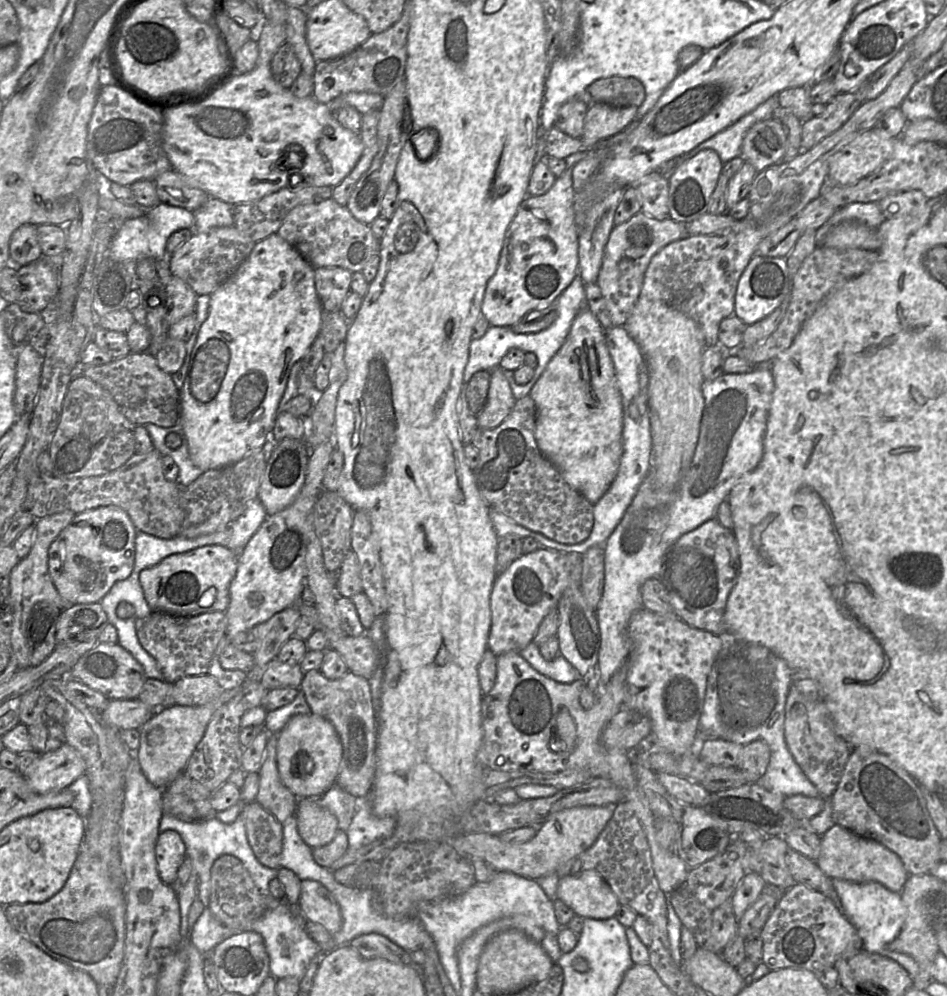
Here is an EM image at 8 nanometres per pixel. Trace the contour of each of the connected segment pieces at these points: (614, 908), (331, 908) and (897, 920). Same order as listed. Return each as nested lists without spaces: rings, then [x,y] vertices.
[[[593,870],[561,877],[556,897],[583,918],[613,918],[621,906],[608,883]]]
[[[301,881],[297,905],[307,920],[322,925],[329,934],[334,935],[340,931],[342,916],[339,905],[327,888],[318,881]]]
[[[833,879],[834,888],[843,906],[843,915],[856,928],[863,941],[863,950],[888,956],[898,962],[914,979],[918,973],[917,962],[909,955],[891,951],[889,945],[895,941],[907,916],[901,892],[893,892],[879,882],[852,882]]]

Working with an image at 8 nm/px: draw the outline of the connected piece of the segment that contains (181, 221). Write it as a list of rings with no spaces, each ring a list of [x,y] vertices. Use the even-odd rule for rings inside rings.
[[[160,203],[151,209],[146,209],[143,216],[127,219],[120,223],[108,249],[107,256],[117,262],[137,262],[146,257],[166,260],[166,243],[169,237],[178,230],[193,229],[194,221],[193,212],[185,208]]]

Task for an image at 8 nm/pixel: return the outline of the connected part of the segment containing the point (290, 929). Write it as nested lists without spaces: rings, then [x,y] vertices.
[[[280,903],[266,911],[261,917],[247,925],[245,931],[254,931],[263,937],[270,960],[270,974],[276,979],[288,976],[301,979],[310,962],[323,953],[319,944],[308,935],[303,923],[294,916],[285,903]]]

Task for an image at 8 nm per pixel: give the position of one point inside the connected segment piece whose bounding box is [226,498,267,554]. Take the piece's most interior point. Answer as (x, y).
(243, 528)

